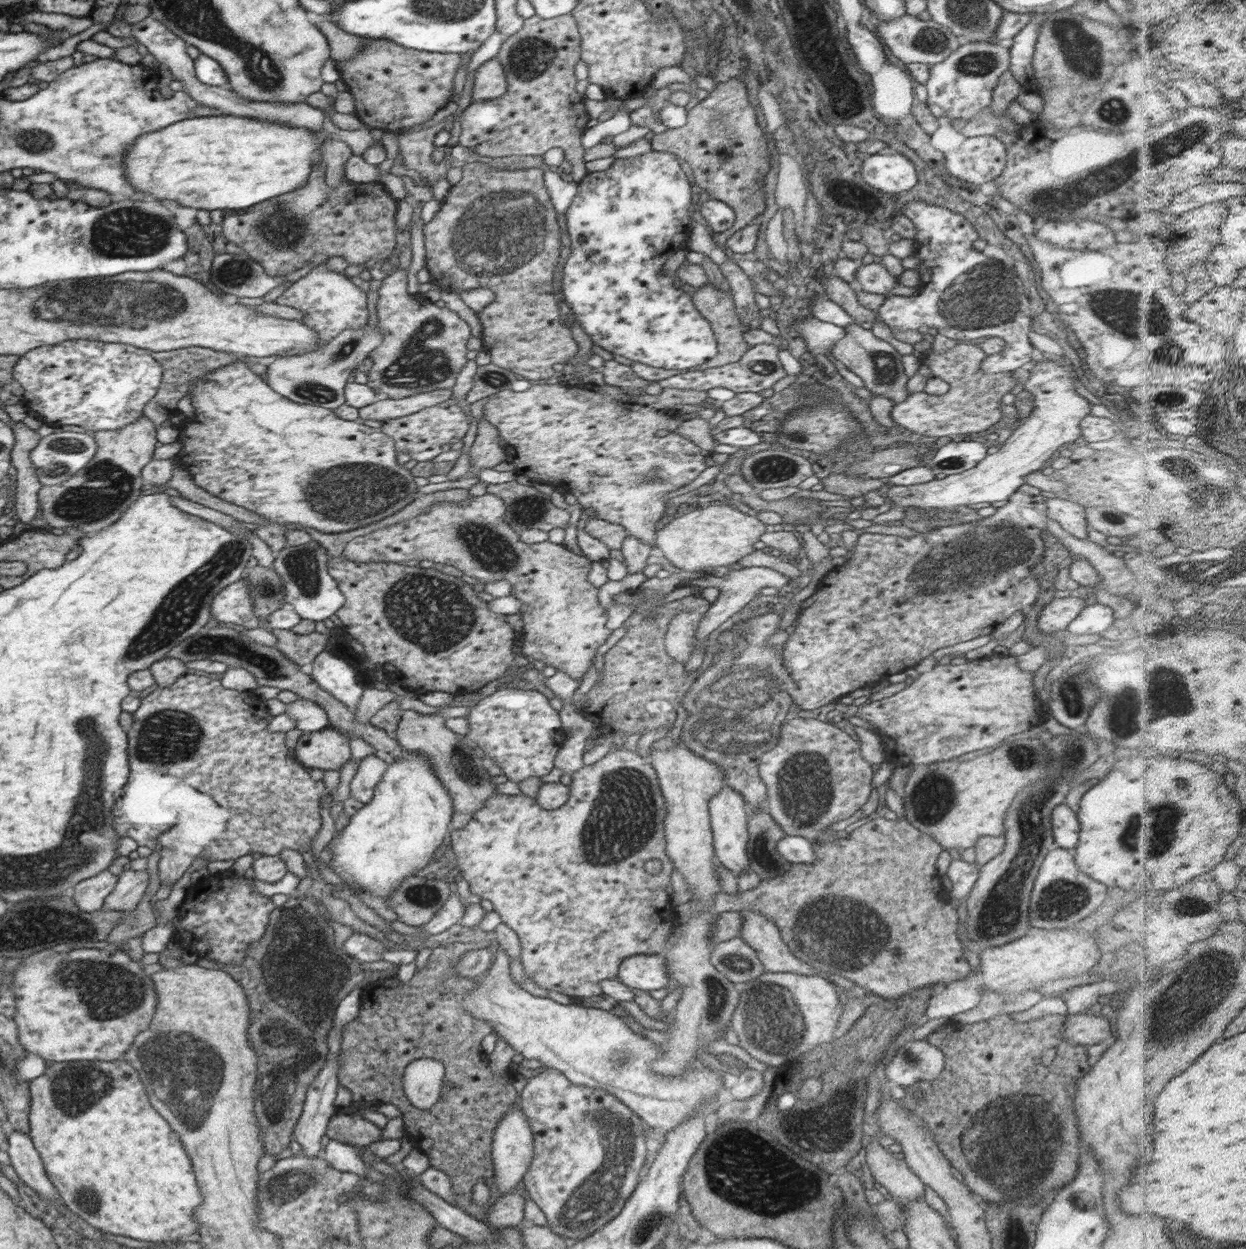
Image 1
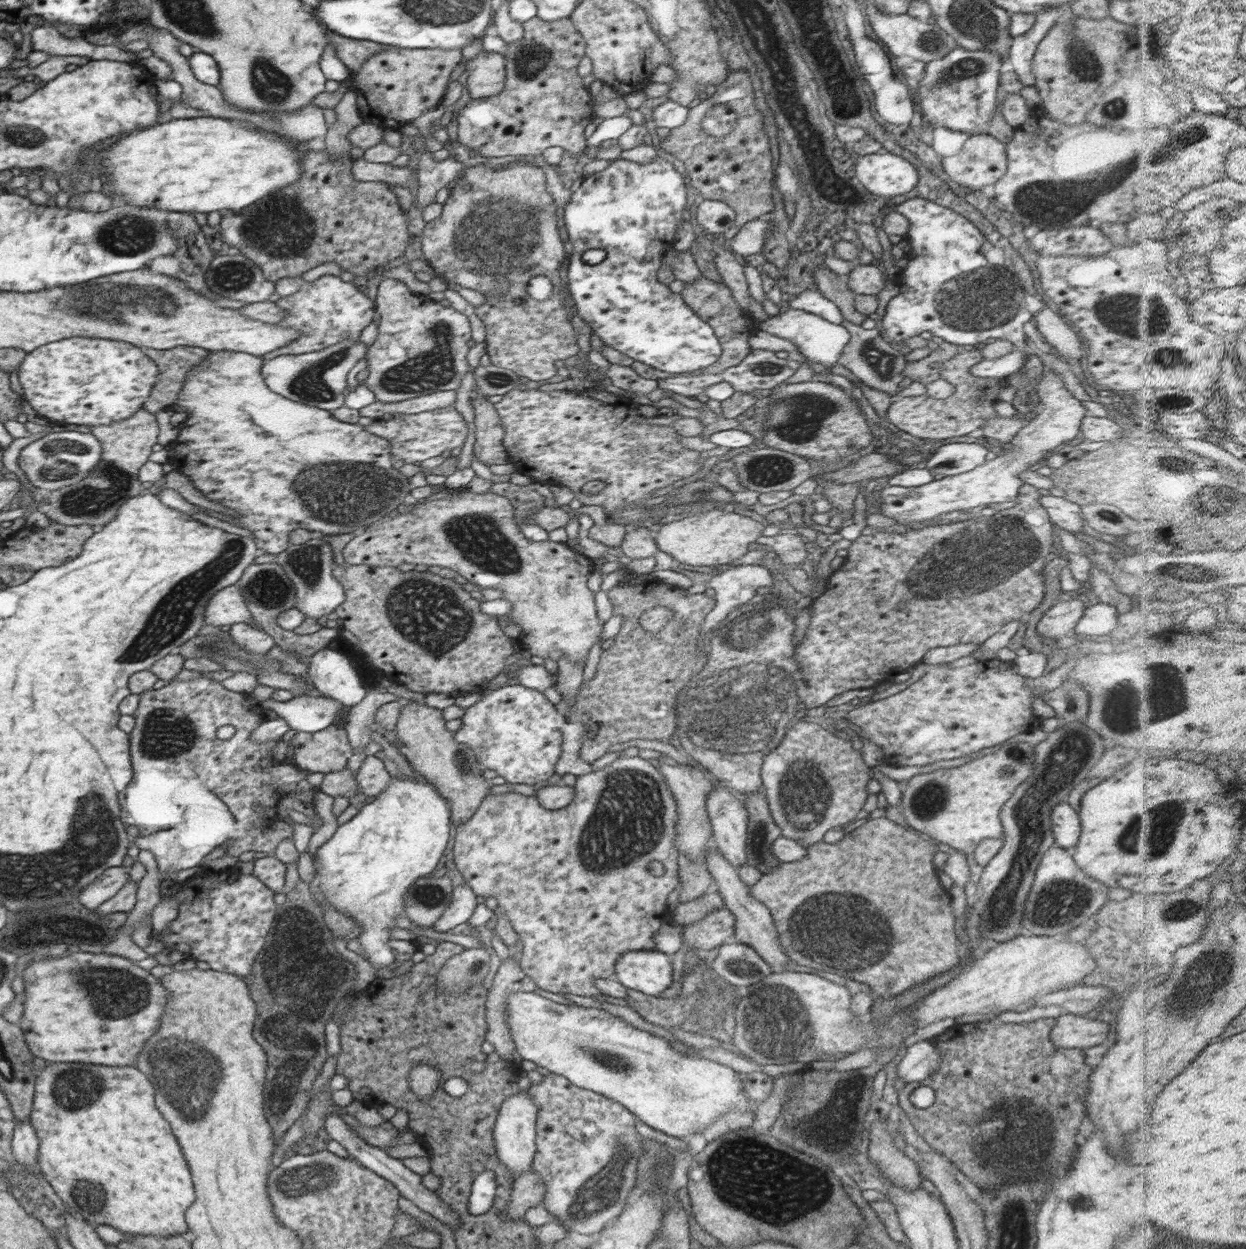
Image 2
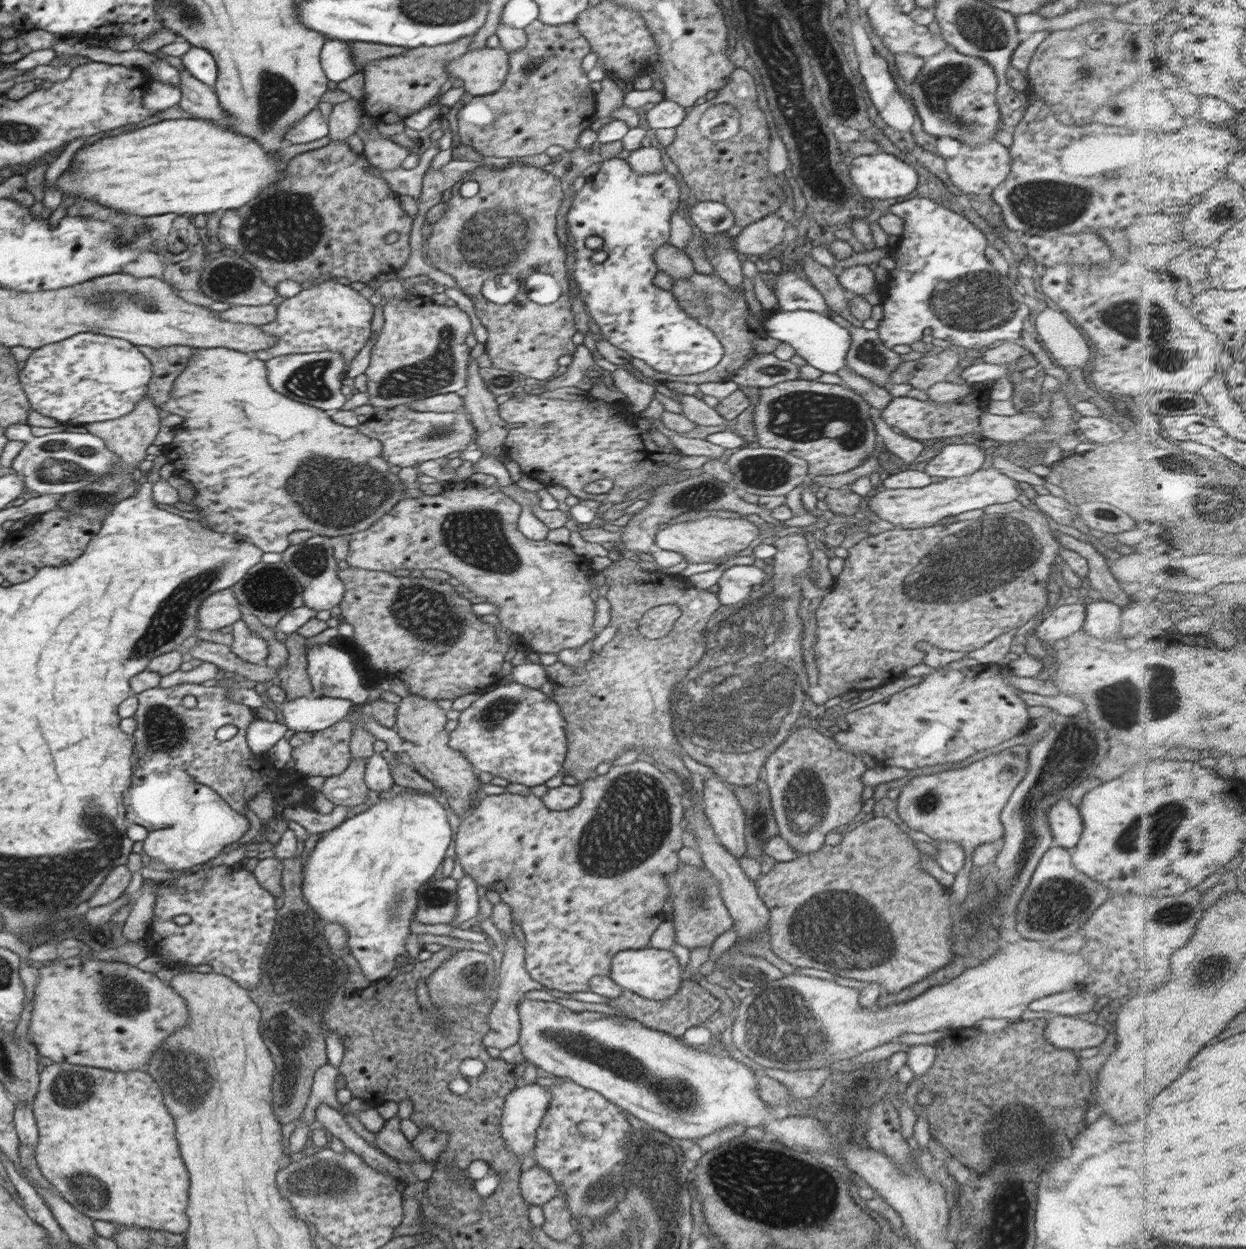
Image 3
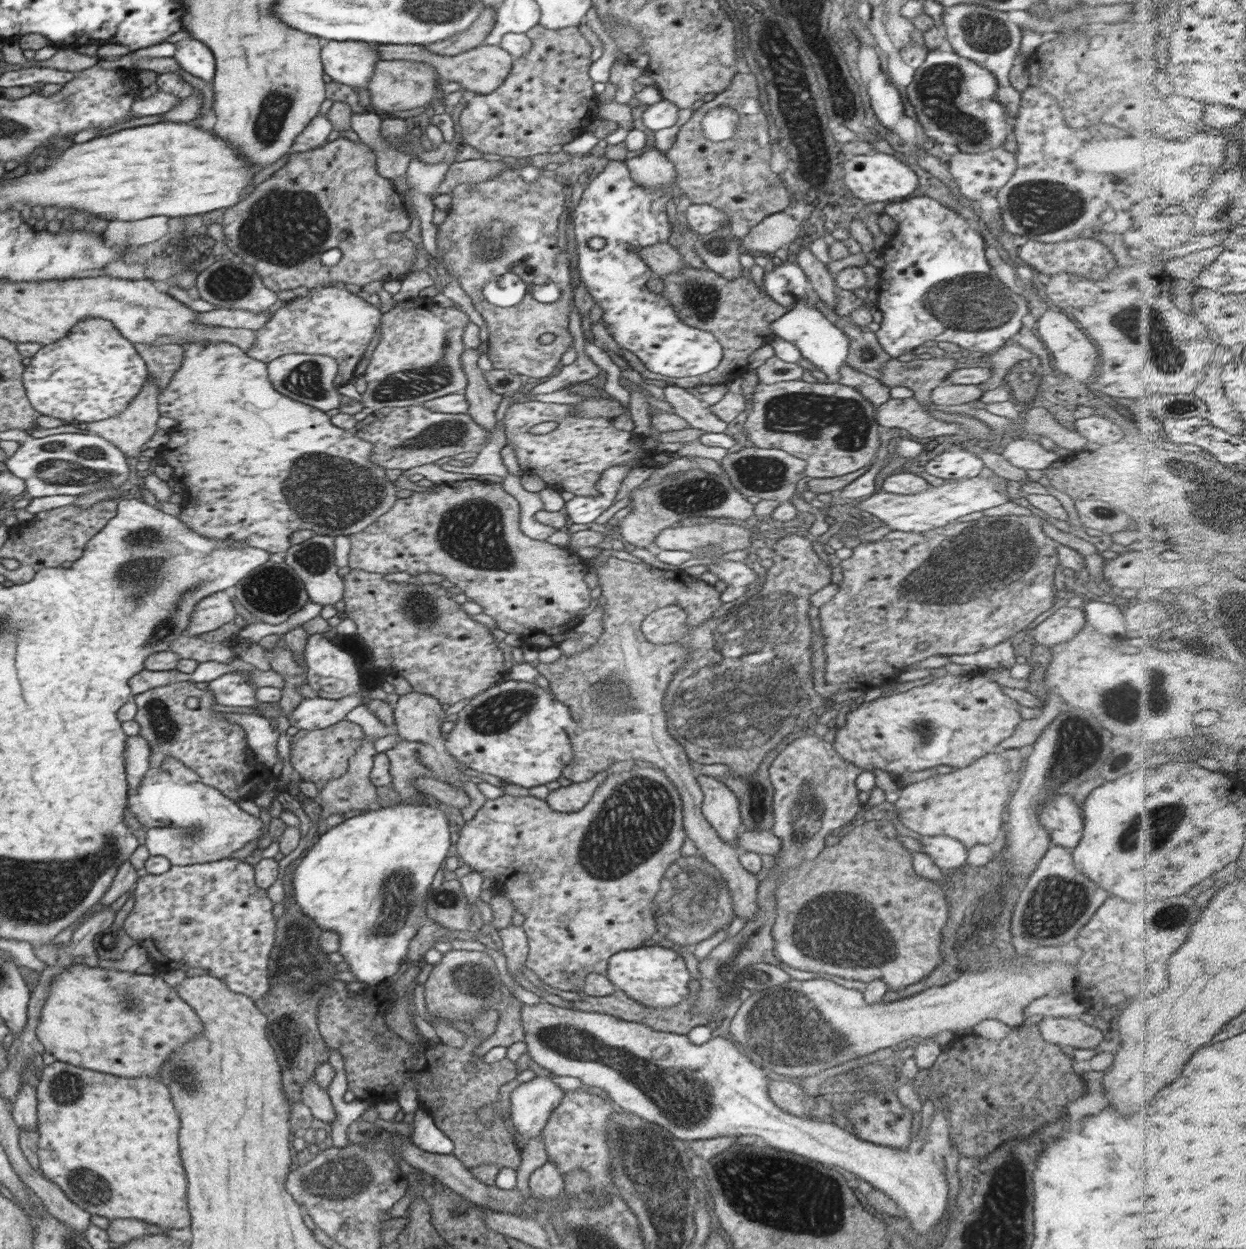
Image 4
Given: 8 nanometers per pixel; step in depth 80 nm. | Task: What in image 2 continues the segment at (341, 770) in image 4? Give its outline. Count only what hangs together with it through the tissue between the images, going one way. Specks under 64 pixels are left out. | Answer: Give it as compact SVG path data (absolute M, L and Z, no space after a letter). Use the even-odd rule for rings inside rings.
M344 707L337 722L318 732L299 732L291 740L291 762L298 769L312 772L338 772L346 769L354 750L345 729L348 708Z

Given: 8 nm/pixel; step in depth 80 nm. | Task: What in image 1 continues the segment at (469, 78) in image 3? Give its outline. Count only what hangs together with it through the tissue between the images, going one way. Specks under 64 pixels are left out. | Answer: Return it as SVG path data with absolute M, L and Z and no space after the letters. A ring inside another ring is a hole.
M497 57L476 68L472 100L474 102L494 101L506 94L506 74Z

